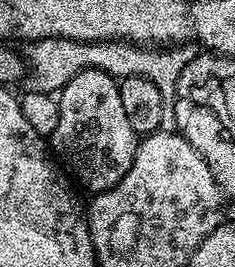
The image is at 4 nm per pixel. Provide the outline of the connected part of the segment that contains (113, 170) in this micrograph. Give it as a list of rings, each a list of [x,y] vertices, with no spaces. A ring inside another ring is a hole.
[[[87,69],[86,71],[79,72],[78,75],[69,79],[67,84],[59,90],[57,101],[59,103],[58,125],[54,127],[54,131],[48,138],[51,152],[58,159],[60,157],[61,161],[70,169],[71,173],[78,179],[79,183],[90,191],[89,194],[95,195],[112,189],[118,184],[118,182],[121,181],[122,175],[130,169],[130,165],[134,161],[134,155],[137,153],[137,147],[140,142],[140,137],[134,129],[132,129],[128,116],[125,112],[125,108],[123,108],[122,100],[120,98],[119,82],[114,77],[110,76],[109,73],[98,71],[97,69]]]

